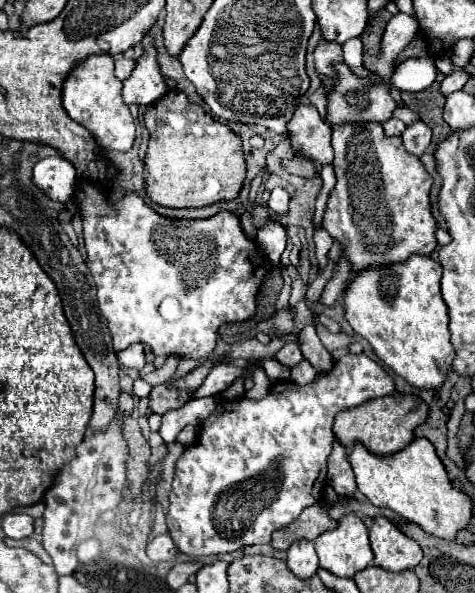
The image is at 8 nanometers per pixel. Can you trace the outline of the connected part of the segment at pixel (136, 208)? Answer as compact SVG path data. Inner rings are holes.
M83 181L81 187L77 187L77 197L79 197L77 199L79 213L83 215L83 235L85 235L85 247L87 247L87 261L85 263L87 263L89 271L91 271L91 275L95 279L97 301L99 301L103 317L109 323L109 331L111 331L111 337L113 337L115 351L121 351L121 349L129 347L131 343L139 341L139 343L149 345L155 355L177 353L177 355L189 355L189 357L209 357L213 347L215 347L215 335L217 335L217 329L221 327L221 323L245 321L255 313L255 295L257 295L259 285L263 283L265 273L271 271L271 263L259 253L257 245L251 239L245 237L245 233L243 233L243 229L239 225L239 219L233 213L219 211L217 215L213 215L209 219L203 219L203 221L167 219L167 217L155 213L151 207L147 207L143 203L143 199L139 195L135 195L135 193L127 193L123 197L123 201L119 201L117 205L109 205L103 191L95 183L89 183L89 181Z

